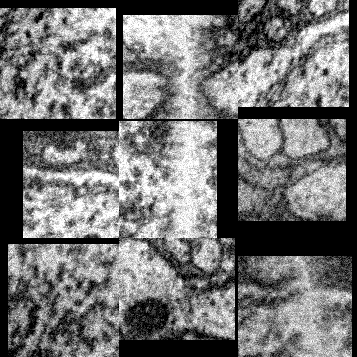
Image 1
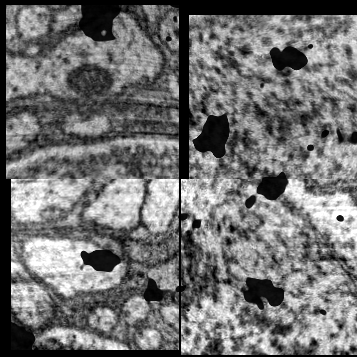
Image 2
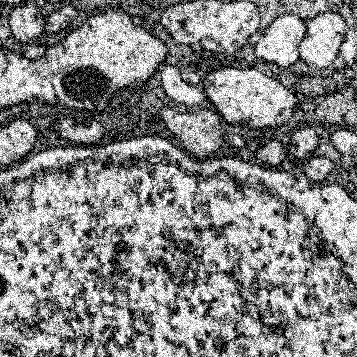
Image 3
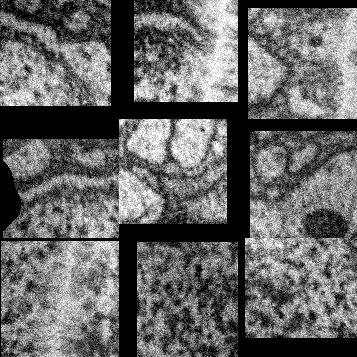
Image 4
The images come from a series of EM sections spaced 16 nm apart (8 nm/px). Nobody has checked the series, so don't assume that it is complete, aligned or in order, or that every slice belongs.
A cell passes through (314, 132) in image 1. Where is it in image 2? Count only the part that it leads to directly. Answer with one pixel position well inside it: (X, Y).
(119, 209)

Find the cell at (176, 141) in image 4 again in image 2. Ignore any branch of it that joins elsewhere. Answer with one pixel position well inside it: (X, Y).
(165, 194)

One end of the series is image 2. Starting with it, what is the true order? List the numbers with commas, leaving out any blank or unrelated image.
2, 4, 1, 3

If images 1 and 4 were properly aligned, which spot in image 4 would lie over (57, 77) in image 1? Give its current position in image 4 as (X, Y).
(305, 291)

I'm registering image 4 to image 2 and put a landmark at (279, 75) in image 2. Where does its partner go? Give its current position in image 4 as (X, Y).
(229, 250)

